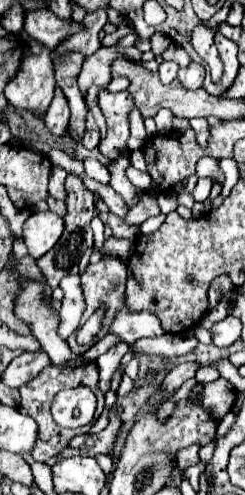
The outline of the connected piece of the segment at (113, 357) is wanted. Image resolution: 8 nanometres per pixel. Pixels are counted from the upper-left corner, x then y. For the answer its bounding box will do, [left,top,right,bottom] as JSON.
[96,342,130,392]

